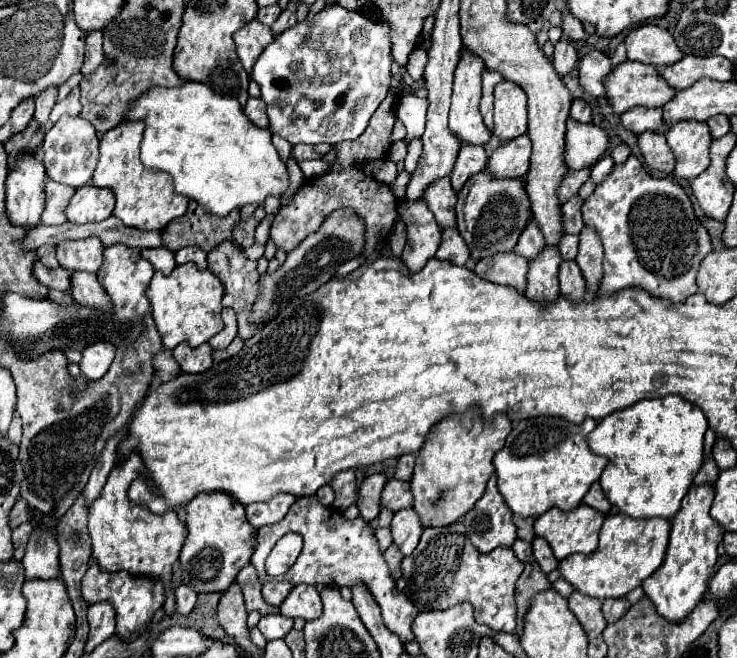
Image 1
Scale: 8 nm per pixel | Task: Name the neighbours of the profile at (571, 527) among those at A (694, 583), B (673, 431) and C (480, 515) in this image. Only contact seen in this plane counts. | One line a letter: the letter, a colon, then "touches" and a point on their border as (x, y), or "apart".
A: apart
B: touches (604, 494)
C: apart

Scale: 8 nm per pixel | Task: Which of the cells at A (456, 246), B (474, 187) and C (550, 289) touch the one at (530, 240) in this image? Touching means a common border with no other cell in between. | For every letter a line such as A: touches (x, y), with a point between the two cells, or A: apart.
A: apart
B: touches (521, 231)
C: touches (537, 253)

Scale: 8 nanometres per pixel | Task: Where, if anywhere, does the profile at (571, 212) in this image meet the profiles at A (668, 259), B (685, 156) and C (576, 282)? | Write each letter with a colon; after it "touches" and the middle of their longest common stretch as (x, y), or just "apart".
A: touches (581, 213)
B: apart
C: apart

